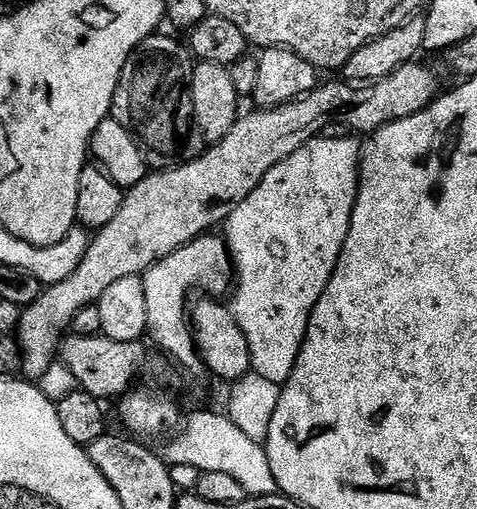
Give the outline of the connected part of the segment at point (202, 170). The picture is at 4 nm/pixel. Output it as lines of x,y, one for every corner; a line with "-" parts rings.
415,60
404,64
396,68
396,72
369,84
351,84
345,80
330,82
327,86
319,84
309,94
295,98
293,102
258,108
262,110
254,110
251,114
243,113
232,132
224,136
224,140
203,149
191,162
173,166
171,170
147,173
146,178
140,180
140,184
125,191
122,207
120,212
116,212
112,224
93,235
89,248
84,252
84,260
76,268
76,272
72,272
72,276
68,276
68,280
62,280
60,284
45,287
39,298
21,311
22,319
18,322
18,334
16,333
21,377
26,380
39,380
48,368
53,366
59,357
64,335
70,330
72,320
76,312
80,312
80,308
95,305
104,296
104,292
108,292
108,288
116,284
116,280
137,278
145,274
160,260
164,260
164,256
213,231
210,230
213,226
221,227
230,213
244,200
248,200
252,192
256,192
256,184
260,184
260,180
264,180
264,176
268,176
268,172
272,172
272,168
276,168
280,160
288,160
288,156
292,156
296,148
319,137
328,124
347,122
354,132
373,132
389,122
404,120
429,106
438,97
440,87
437,76
420,63
421,61

